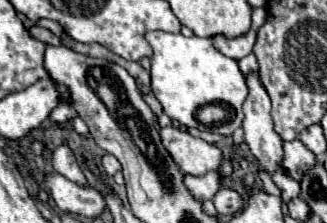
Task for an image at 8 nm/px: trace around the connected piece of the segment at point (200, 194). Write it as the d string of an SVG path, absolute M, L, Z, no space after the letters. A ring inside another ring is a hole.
M226 160L220 170L216 172L208 172L206 176L184 176L184 184L186 188L192 192L194 198L198 200L212 200L214 194L220 188L220 180L222 176L230 176L232 174L232 160Z

